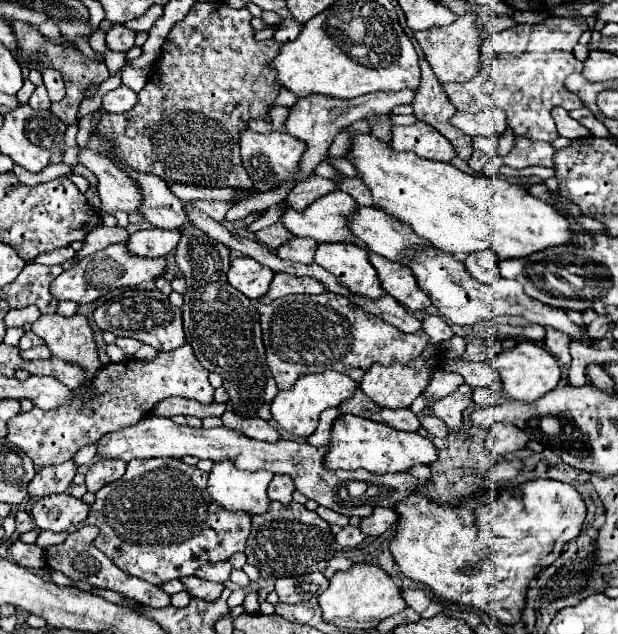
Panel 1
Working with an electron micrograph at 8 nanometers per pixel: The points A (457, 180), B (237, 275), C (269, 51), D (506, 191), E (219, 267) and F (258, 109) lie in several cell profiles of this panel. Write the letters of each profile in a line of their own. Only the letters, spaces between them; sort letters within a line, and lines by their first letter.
A D
B
C F
E

